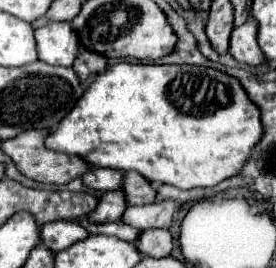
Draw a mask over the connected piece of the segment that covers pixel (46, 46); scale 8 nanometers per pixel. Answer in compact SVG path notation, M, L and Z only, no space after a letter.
M52 22L34 32L38 60L54 66L70 66L78 54L78 38L70 22Z

